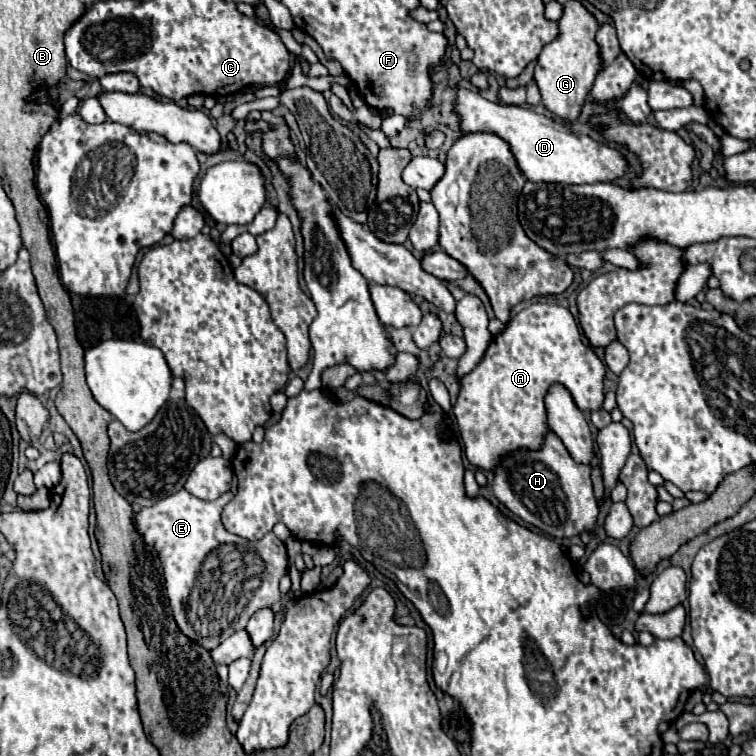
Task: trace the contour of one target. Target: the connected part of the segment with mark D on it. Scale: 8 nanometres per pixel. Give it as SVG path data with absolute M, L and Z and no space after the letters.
M456 88L456 112L462 120L462 132L494 132L500 138L504 138L518 160L520 172L530 182L612 182L626 176L630 170L630 164L620 150L596 142L590 136L574 132L568 126L558 124L552 118L546 118L532 110L524 110L520 106L494 104L482 98L478 92Z

